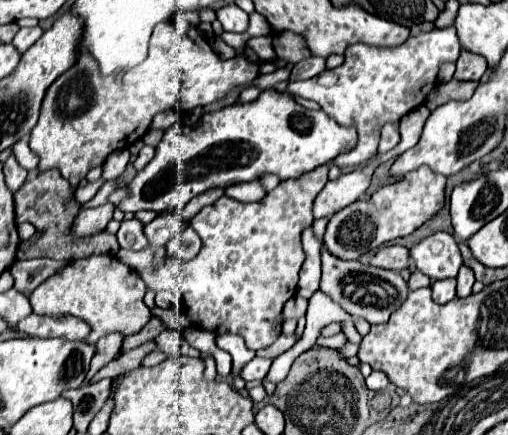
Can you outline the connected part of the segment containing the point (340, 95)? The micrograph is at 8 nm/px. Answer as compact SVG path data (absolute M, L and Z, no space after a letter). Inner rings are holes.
M454 27L432 29L430 33L408 37L406 43L390 49L352 45L344 53L344 63L340 67L326 69L306 81L294 81L288 85L288 91L296 97L320 103L322 111L336 119L340 125L356 127L358 143L352 149L340 153L334 159L334 165L338 165L340 169L366 165L370 159L376 157L382 127L386 123L398 123L406 113L420 107L426 95L438 85L440 67L444 63L456 63L460 49L460 39Z

